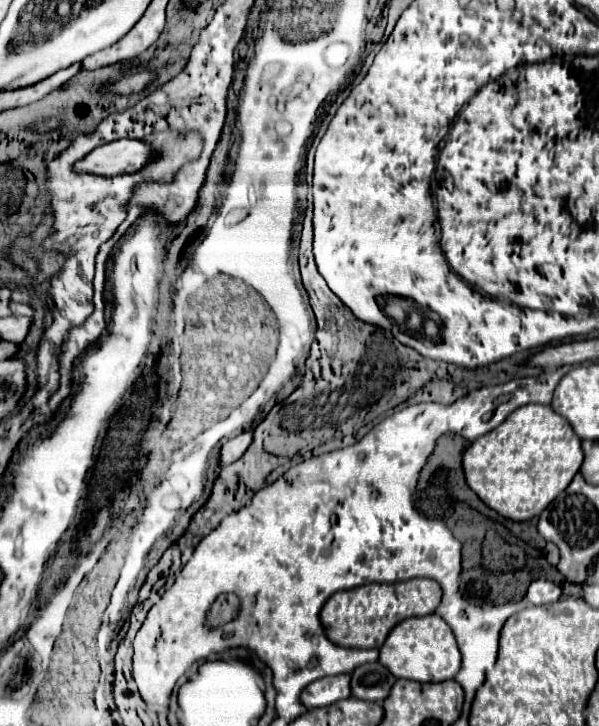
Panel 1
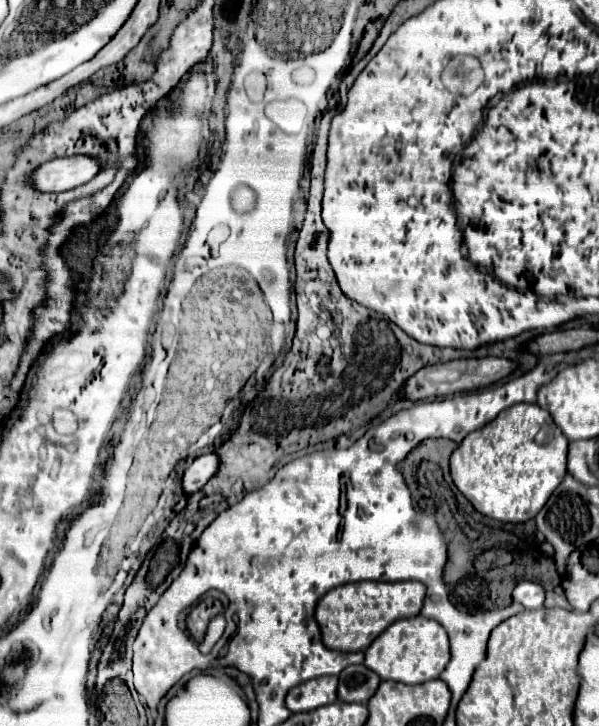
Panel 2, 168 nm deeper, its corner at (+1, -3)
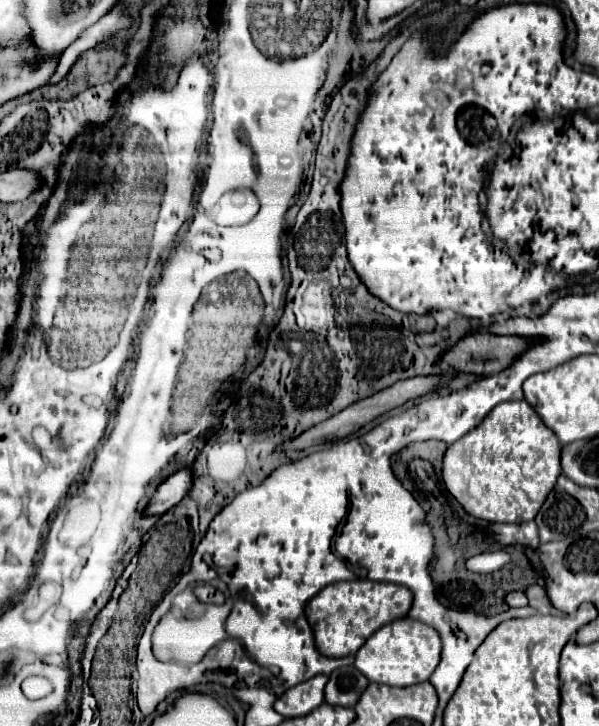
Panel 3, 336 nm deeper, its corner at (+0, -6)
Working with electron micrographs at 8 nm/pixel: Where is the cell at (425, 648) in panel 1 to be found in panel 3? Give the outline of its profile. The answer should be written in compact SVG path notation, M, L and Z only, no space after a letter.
M409 617L397 619L385 625L383 629L375 631L355 655L355 667L363 671L363 675L367 675L369 681L393 687L407 687L421 681L429 681L439 661L441 661L439 633L433 627L413 621Z

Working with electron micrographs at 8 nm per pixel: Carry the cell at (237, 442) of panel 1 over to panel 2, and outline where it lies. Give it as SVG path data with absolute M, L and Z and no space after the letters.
M206 454L206 456L200 456L196 458L184 472L182 476L182 492L186 496L198 492L210 476L214 476L214 472L218 470L218 456L216 454Z

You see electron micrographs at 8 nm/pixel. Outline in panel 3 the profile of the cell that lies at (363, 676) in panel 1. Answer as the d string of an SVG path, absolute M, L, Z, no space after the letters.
M341 667L329 675L325 687L325 701L341 707L355 707L361 693L367 689L369 679L355 667Z

